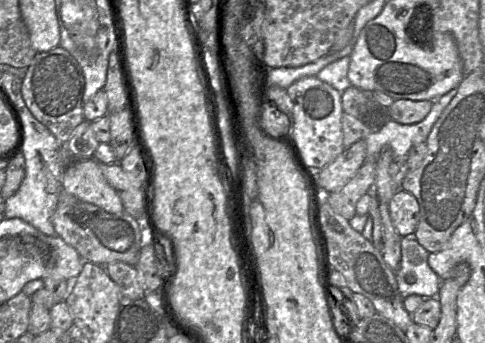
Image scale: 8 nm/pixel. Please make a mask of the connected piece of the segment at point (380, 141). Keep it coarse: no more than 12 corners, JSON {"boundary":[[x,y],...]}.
{"boundary":[[456,93],[432,101],[416,124],[391,119],[362,138],[367,159],[389,145],[393,161],[404,165],[410,148],[426,143],[432,126]]}

